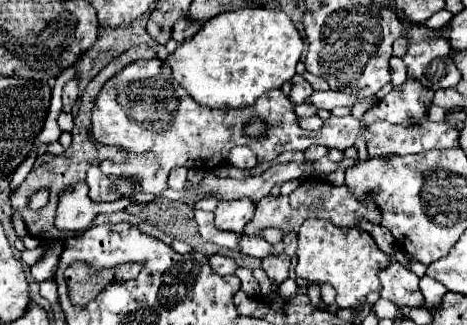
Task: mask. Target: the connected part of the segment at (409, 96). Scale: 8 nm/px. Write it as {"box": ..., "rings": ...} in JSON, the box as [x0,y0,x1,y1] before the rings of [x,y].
{"box":[361,77,433,125],"rings":[[[407,77],[407,81],[399,87],[395,87],[389,95],[381,99],[381,103],[373,109],[369,109],[361,123],[371,125],[373,121],[389,121],[389,123],[407,123],[407,121],[419,121],[431,99],[433,99],[433,89],[425,89],[419,81],[413,81],[413,77]]]}

